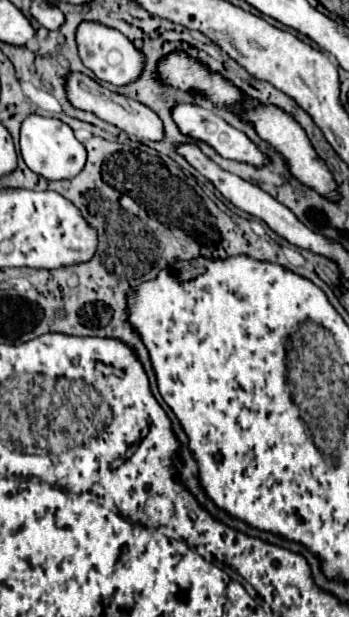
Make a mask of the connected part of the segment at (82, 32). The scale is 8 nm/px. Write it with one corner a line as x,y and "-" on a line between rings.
84,22
80,30
76,32
78,52
86,68
90,68
100,82
108,82
114,86
126,86
136,82
146,66
146,56
118,30
112,30
108,26
100,26
96,22

